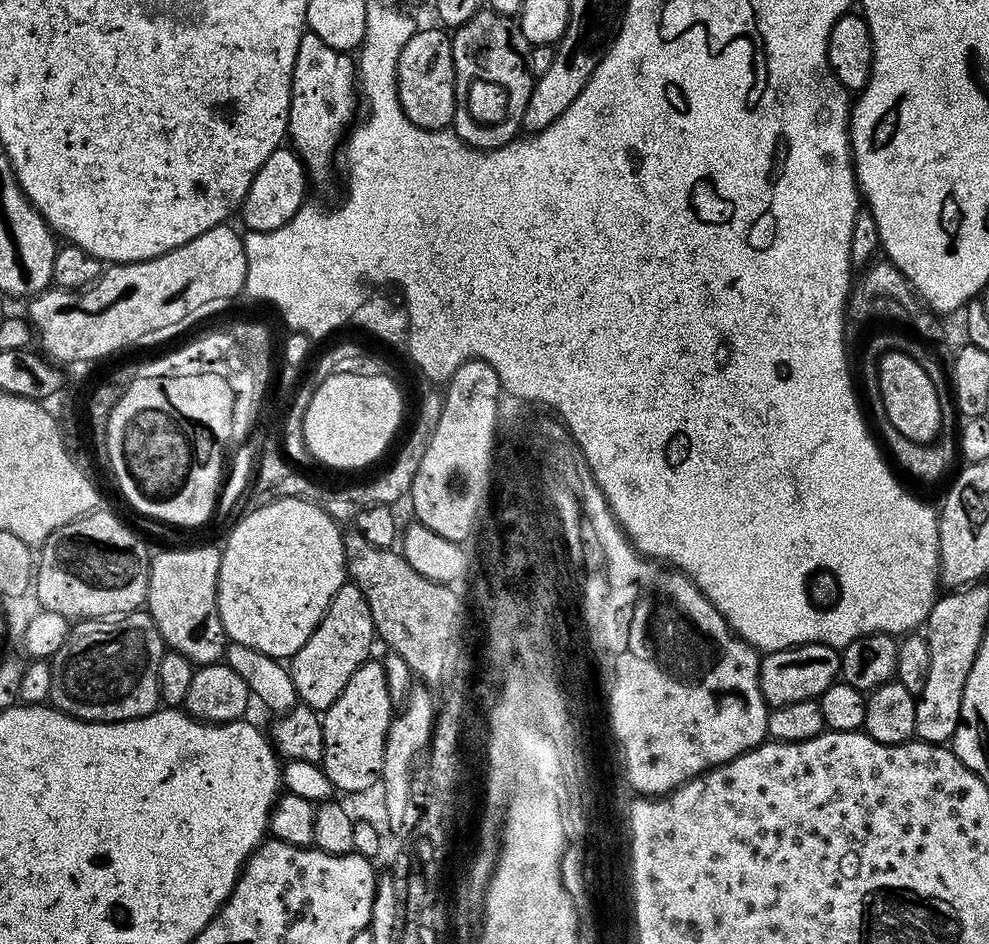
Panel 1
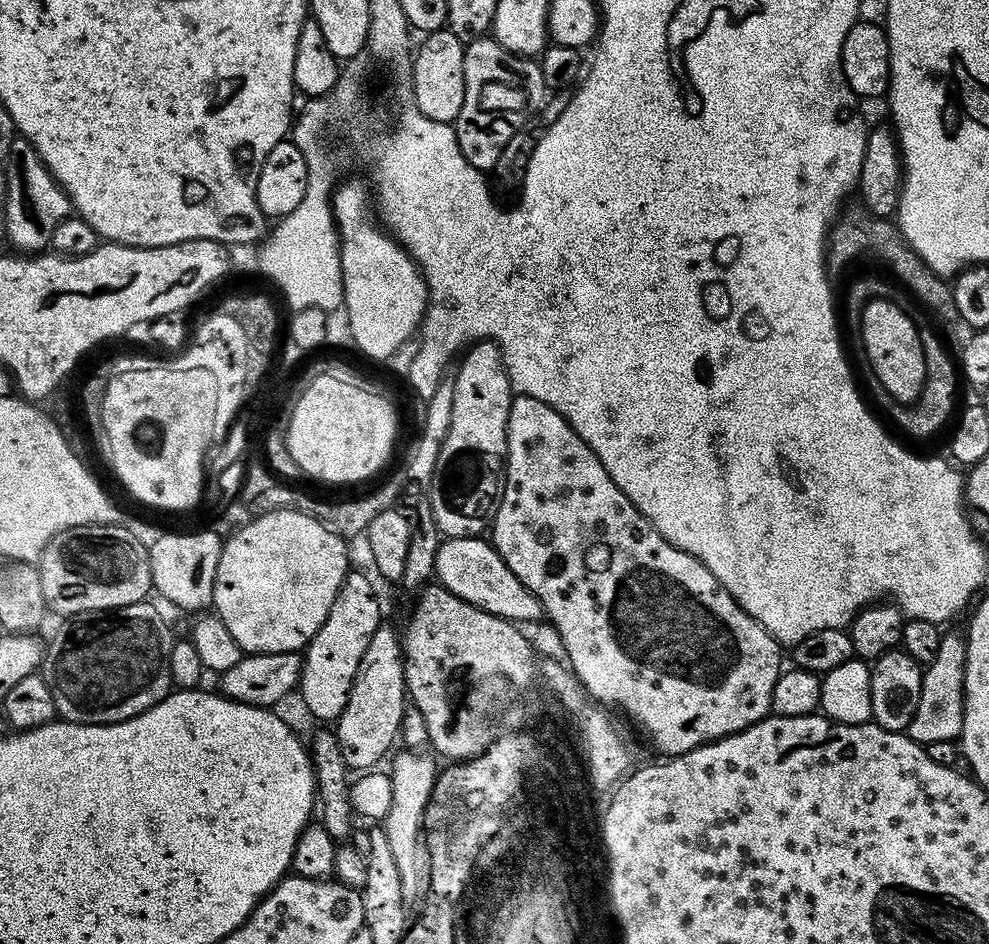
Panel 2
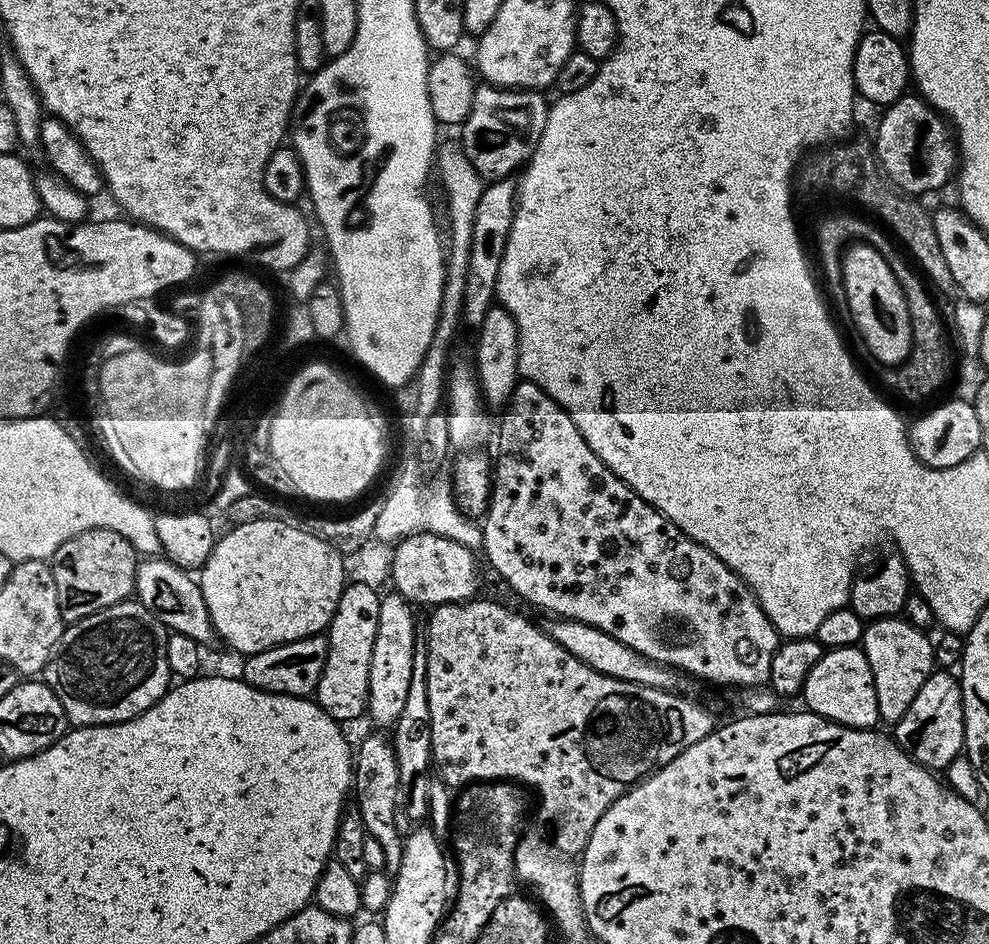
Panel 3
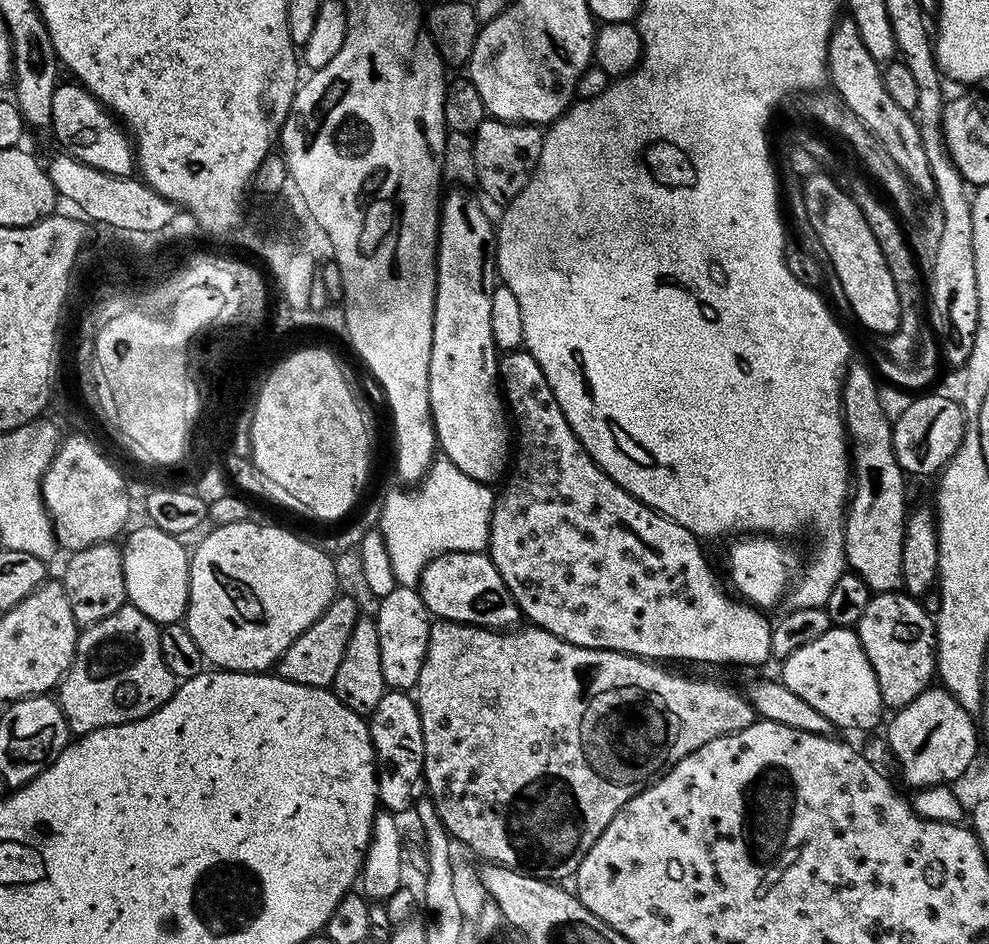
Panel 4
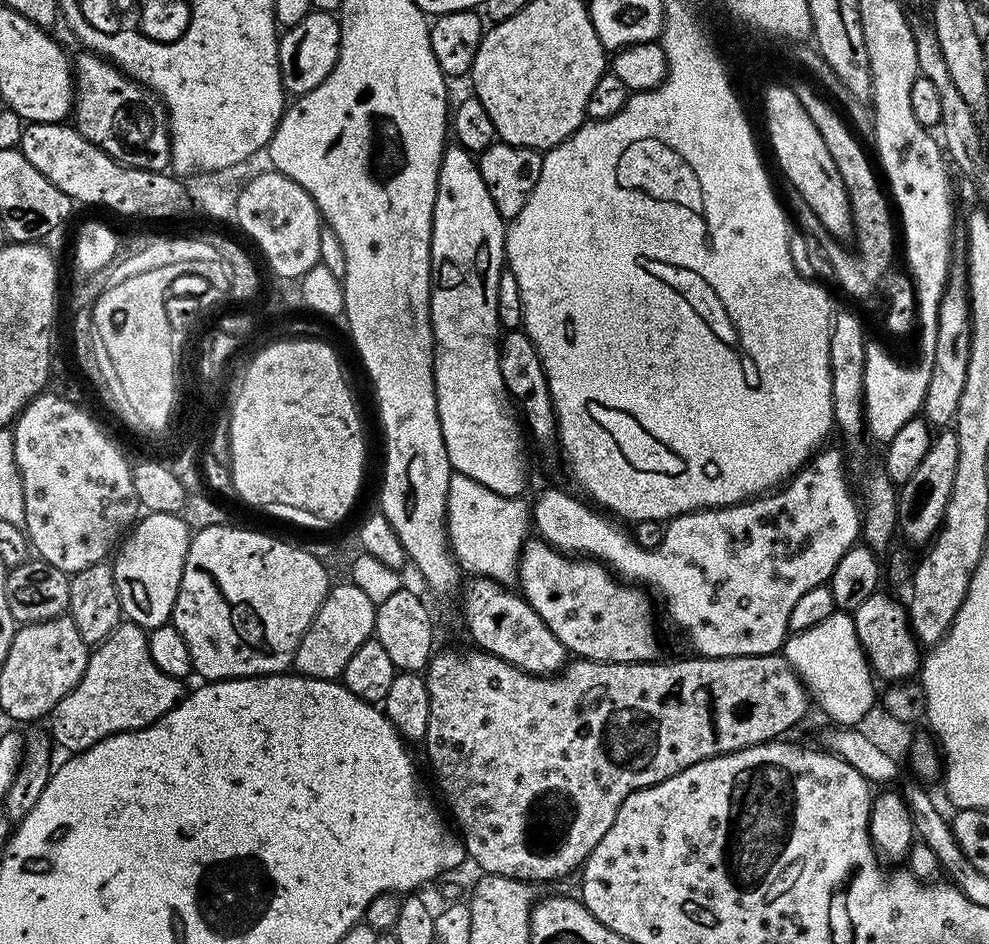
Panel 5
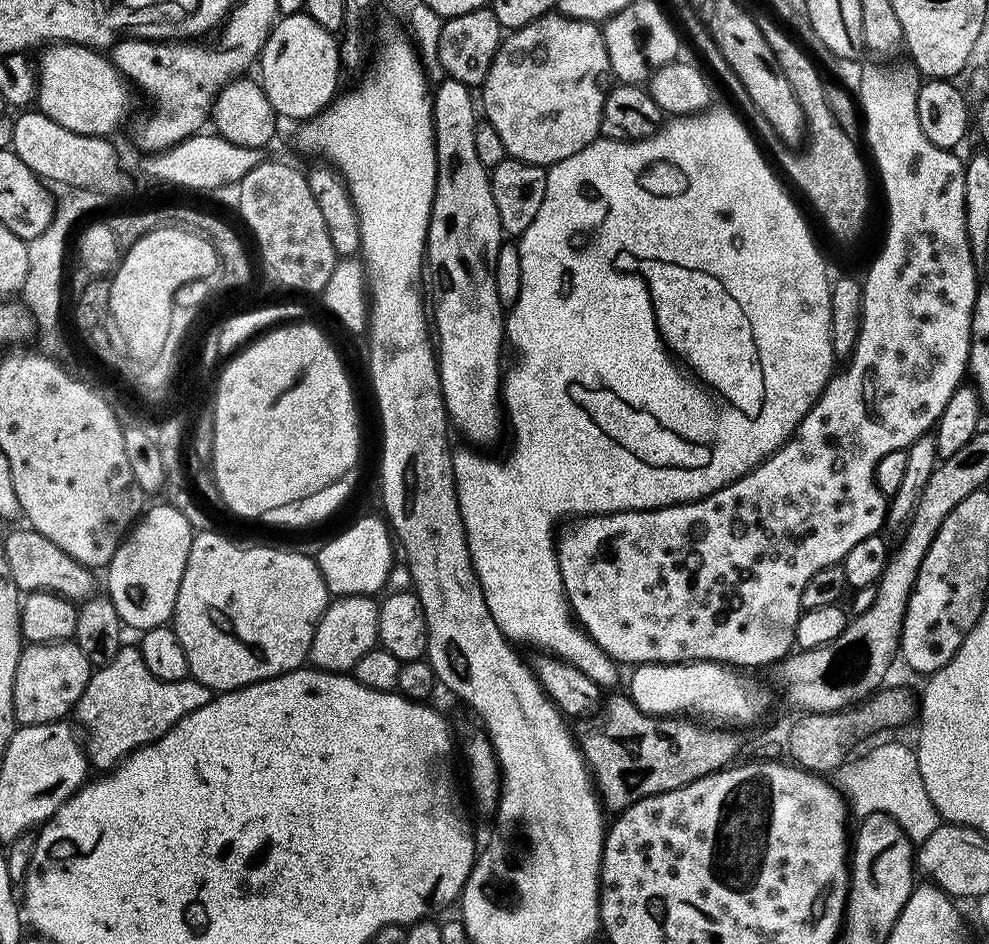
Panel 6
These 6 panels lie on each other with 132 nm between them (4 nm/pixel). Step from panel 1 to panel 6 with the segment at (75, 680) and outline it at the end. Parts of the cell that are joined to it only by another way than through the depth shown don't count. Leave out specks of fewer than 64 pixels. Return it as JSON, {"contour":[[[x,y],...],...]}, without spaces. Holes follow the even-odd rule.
{"contour":[[[121,647],[120,652],[106,666],[93,671],[90,682],[76,703],[74,716],[84,727],[82,743],[88,754],[89,765],[96,770],[111,770],[134,750],[153,744],[179,720],[194,714],[214,695],[213,689],[194,679],[166,682],[154,678],[142,662],[139,647]]]}

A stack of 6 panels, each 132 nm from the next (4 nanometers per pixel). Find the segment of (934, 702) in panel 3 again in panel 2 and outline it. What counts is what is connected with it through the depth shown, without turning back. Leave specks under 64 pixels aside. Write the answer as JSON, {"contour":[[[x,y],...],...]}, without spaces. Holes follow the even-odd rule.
{"contour":[[[950,630],[944,632],[942,638],[942,647],[938,650],[938,654],[934,657],[934,662],[930,662],[923,669],[924,677],[922,678],[922,694],[918,694],[918,710],[914,710],[914,718],[910,722],[910,726],[907,730],[907,735],[911,736],[913,740],[918,744],[925,746],[933,746],[932,744],[944,744],[947,740],[955,741],[959,737],[960,733],[964,730],[964,671],[966,670],[966,654],[968,653],[968,646],[963,635],[960,636],[956,632],[950,632]]]}

